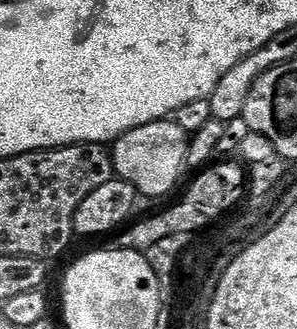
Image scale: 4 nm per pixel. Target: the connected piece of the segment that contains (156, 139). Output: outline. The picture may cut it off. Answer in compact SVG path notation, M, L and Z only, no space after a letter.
M172 119L152 121L146 125L135 127L112 142L114 174L120 180L131 183L131 187L135 187L142 198L165 197L176 187L177 180L181 177L181 171L185 169L185 155L189 150L189 138L190 134L185 133L183 127L176 125Z

